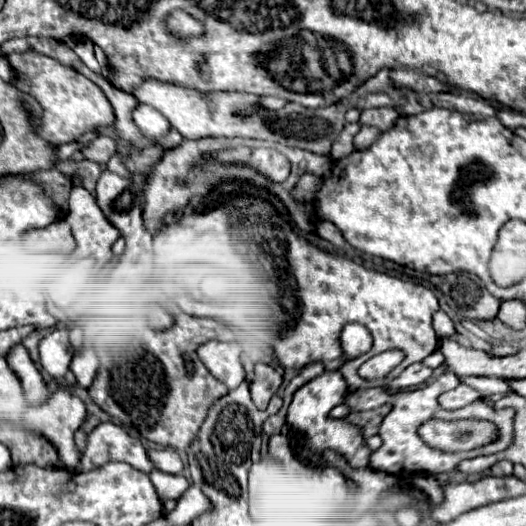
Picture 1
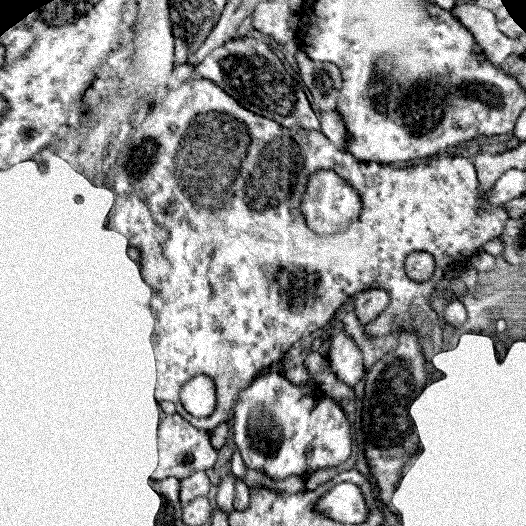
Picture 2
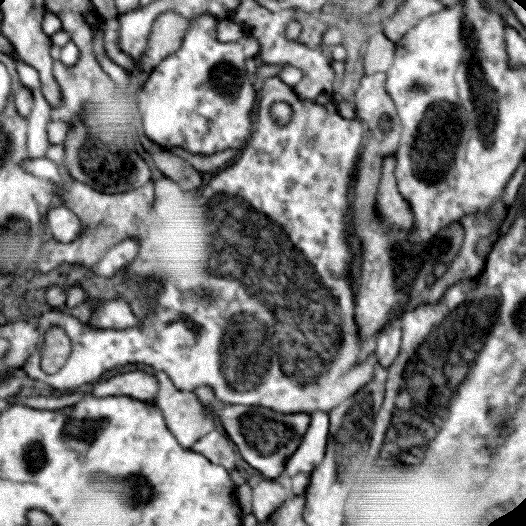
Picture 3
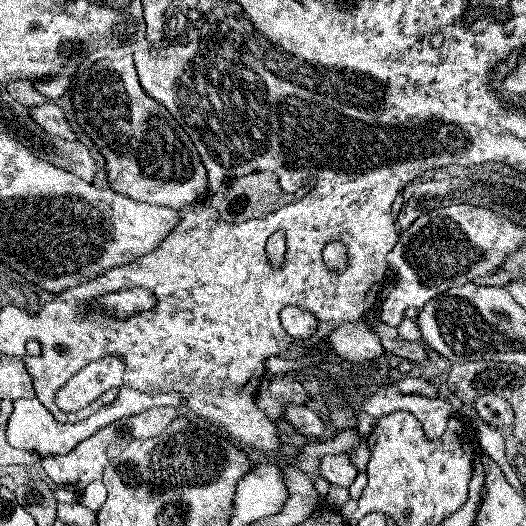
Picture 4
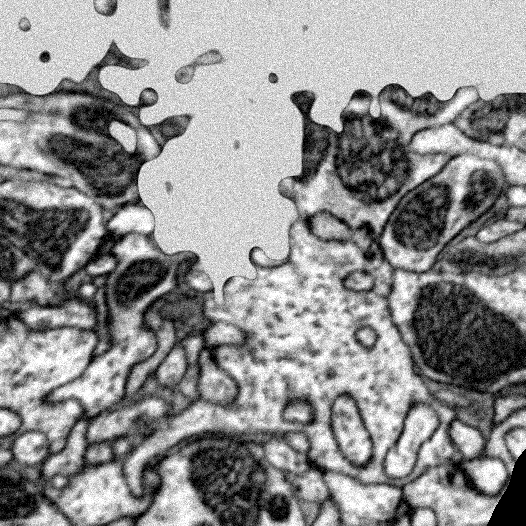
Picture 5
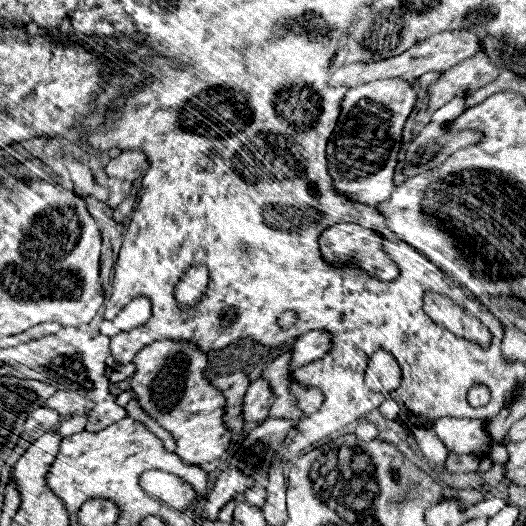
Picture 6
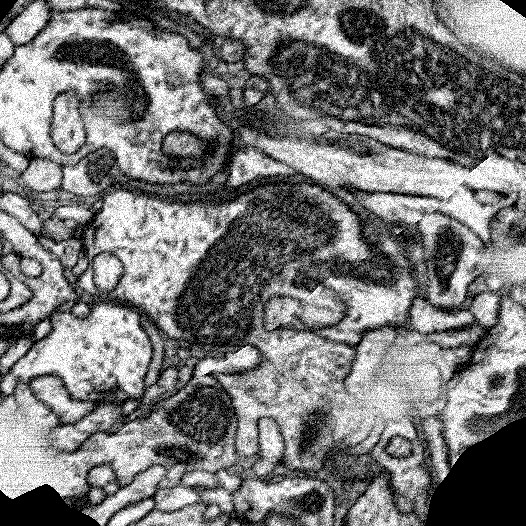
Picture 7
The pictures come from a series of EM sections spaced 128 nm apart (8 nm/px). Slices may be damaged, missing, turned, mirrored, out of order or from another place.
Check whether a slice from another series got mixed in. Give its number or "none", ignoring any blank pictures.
none

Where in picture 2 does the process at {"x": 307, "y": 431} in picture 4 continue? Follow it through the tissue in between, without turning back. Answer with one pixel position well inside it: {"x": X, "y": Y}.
{"x": 344, "y": 359}

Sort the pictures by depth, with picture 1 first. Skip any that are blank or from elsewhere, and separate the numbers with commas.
1, 7, 3, 2, 6, 5, 4

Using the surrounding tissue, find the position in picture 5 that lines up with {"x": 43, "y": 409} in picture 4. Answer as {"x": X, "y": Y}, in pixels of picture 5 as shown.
{"x": 384, "y": 493}

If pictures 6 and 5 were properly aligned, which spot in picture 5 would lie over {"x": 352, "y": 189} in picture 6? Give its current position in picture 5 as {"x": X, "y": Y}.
{"x": 399, "y": 252}

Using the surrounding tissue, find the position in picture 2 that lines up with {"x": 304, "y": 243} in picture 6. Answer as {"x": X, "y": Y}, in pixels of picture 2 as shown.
{"x": 289, "y": 210}

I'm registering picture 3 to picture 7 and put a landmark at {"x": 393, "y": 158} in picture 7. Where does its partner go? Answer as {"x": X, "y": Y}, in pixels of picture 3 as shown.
{"x": 357, "y": 427}

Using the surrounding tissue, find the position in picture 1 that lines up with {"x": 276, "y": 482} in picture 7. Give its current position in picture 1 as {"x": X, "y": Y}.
{"x": 153, "y": 458}

